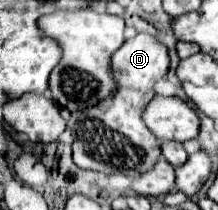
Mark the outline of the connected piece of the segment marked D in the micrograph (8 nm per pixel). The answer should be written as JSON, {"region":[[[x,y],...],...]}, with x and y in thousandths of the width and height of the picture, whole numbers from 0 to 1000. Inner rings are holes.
{"region":[[[633,157],[624,176],[569,195],[569,214],[514,262],[505,319],[541,395],[514,471],[477,471],[394,529],[330,529],[312,567],[312,614],[339,643],[339,776],[376,805],[459,814],[459,795],[523,795],[569,833],[642,833],[706,795],[734,748],[734,700],[716,652],[670,614],[651,538],[670,500],[706,471],[706,395],[771,348],[771,243],[679,157]],[[440,567],[440,576],[431,576]],[[495,614],[569,643],[578,662],[514,652],[495,662]]]}

